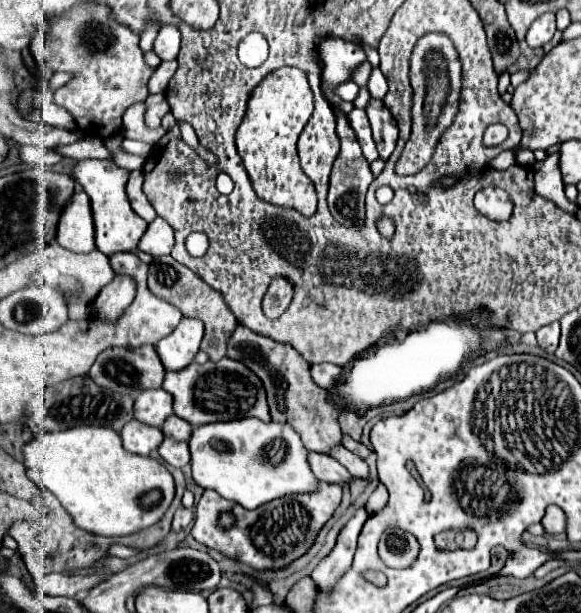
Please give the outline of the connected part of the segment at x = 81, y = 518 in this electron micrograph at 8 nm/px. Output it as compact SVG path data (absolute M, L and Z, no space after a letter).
M72 427L67 431L41 433L23 447L25 469L37 487L49 489L73 517L73 523L85 531L105 537L123 537L155 525L169 509L175 497L175 483L161 461L129 453L110 427Z

